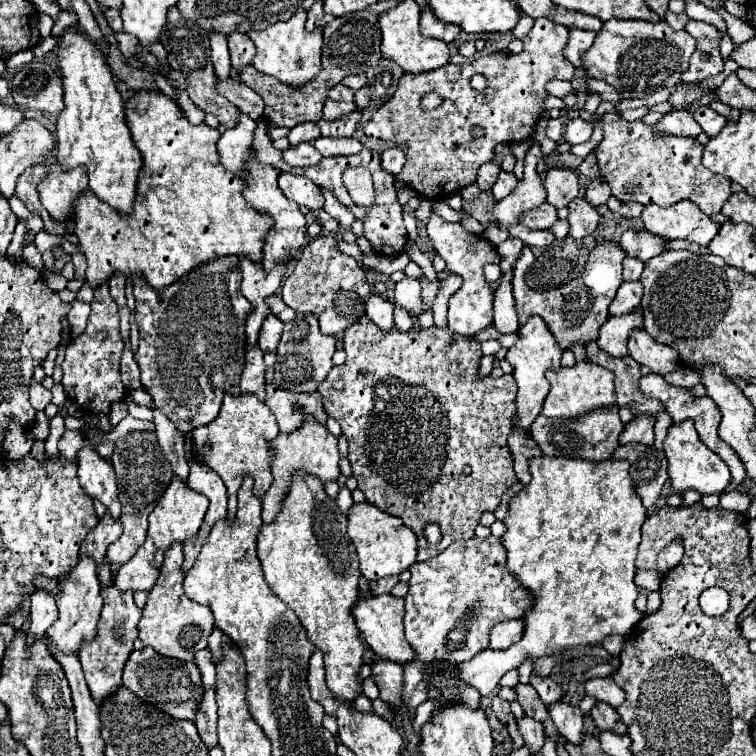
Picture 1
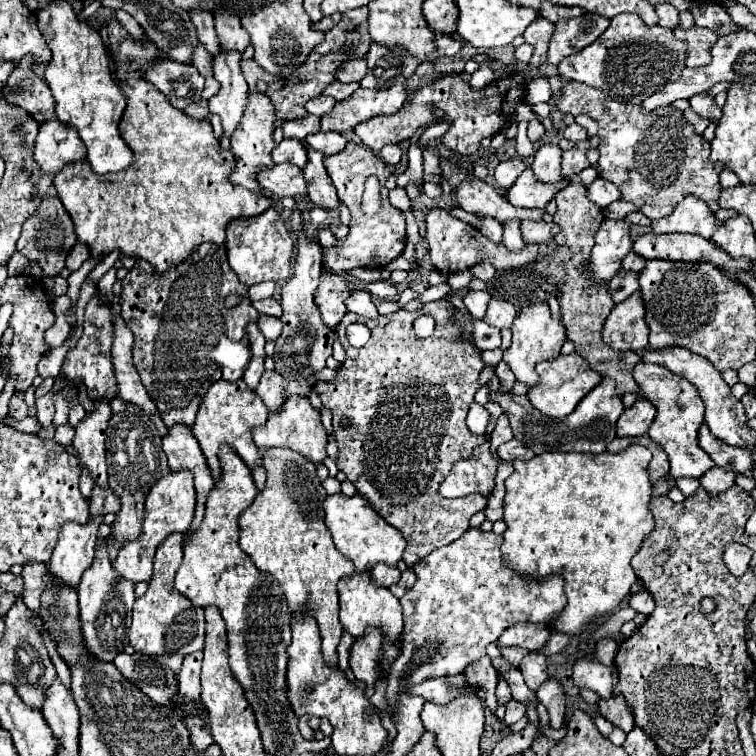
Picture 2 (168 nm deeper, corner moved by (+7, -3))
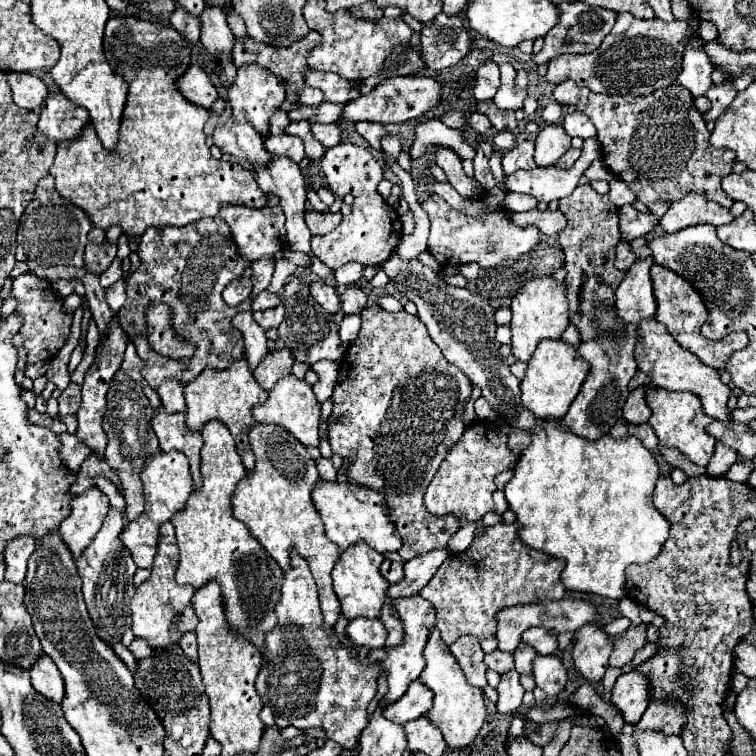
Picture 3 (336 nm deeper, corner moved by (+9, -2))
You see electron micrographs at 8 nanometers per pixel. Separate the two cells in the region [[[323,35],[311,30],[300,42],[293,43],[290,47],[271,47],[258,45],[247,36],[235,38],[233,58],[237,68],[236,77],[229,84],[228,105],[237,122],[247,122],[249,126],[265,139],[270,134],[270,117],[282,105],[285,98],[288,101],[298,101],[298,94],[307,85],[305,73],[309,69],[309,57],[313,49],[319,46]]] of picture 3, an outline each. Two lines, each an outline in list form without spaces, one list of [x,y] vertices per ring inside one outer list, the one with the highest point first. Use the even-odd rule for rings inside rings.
[[[311,30],[311,34],[308,34],[300,42],[293,43],[290,47],[271,47],[265,45],[258,45],[253,42],[253,39],[247,36],[242,38],[235,38],[235,47],[233,50],[233,58],[230,60],[234,62],[237,69],[241,69],[246,66],[259,66],[264,70],[270,71],[273,75],[280,78],[285,88],[285,98],[288,101],[298,101],[298,94],[303,87],[307,85],[305,73],[309,69],[309,57],[313,49],[319,46],[323,39],[323,35],[318,31]]]
[[[246,66],[237,69],[236,77],[229,84],[228,105],[233,112],[233,118],[237,122],[247,122],[249,126],[265,139],[270,134],[270,117],[285,100],[285,88],[280,78],[270,71],[264,70],[259,66]]]

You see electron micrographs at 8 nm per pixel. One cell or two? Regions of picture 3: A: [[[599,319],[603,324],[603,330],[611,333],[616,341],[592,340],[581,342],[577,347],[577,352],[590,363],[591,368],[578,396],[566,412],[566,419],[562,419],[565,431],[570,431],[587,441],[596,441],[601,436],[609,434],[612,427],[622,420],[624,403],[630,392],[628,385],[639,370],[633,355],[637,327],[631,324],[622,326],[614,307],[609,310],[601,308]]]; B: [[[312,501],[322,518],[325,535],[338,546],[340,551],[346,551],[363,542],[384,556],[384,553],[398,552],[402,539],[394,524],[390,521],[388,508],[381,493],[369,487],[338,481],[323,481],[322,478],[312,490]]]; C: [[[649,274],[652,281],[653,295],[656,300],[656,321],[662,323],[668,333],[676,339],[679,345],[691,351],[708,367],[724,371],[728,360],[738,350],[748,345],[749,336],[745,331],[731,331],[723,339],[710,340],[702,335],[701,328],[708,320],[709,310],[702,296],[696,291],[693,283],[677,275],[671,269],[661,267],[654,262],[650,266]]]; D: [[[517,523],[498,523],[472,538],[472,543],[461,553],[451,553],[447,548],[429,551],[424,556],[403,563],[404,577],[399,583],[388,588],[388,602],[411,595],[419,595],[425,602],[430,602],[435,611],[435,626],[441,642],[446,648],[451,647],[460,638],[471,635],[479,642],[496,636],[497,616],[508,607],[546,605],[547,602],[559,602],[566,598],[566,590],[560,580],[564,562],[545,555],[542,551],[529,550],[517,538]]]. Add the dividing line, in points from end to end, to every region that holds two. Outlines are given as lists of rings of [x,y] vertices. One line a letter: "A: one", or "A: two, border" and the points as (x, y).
A: one
B: one
C: one
D: two, border (449, 552), (433, 573), (417, 594)

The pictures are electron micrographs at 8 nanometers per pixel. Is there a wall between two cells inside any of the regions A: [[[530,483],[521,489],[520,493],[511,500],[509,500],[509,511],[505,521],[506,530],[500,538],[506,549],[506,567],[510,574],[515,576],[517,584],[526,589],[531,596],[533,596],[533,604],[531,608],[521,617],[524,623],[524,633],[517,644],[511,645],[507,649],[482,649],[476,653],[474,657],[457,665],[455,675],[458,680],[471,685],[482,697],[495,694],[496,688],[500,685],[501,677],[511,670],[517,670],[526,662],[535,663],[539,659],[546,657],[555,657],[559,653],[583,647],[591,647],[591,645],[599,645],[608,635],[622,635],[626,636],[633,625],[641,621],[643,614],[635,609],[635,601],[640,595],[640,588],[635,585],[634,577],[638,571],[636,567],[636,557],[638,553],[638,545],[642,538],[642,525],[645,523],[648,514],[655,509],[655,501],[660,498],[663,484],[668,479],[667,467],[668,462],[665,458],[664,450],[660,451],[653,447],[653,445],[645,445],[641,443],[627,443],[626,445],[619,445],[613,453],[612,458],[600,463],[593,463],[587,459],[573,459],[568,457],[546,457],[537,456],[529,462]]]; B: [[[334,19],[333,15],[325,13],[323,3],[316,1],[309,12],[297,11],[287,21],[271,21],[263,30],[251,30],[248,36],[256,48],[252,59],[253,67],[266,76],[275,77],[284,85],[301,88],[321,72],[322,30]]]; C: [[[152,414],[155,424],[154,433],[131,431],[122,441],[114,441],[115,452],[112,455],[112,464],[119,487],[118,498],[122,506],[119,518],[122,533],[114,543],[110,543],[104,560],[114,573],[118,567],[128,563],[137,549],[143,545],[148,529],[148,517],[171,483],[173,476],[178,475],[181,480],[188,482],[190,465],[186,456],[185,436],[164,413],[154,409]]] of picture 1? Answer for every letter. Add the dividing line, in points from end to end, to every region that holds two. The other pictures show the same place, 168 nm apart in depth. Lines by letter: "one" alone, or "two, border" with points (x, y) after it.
A: two, border (612, 458), (623, 459), (628, 463), (628, 474), (633, 490), (648, 513)
B: two, border (306, 12), (304, 26), (309, 30), (322, 29)
C: two, border (155, 432), (158, 447), (164, 454), (174, 474)

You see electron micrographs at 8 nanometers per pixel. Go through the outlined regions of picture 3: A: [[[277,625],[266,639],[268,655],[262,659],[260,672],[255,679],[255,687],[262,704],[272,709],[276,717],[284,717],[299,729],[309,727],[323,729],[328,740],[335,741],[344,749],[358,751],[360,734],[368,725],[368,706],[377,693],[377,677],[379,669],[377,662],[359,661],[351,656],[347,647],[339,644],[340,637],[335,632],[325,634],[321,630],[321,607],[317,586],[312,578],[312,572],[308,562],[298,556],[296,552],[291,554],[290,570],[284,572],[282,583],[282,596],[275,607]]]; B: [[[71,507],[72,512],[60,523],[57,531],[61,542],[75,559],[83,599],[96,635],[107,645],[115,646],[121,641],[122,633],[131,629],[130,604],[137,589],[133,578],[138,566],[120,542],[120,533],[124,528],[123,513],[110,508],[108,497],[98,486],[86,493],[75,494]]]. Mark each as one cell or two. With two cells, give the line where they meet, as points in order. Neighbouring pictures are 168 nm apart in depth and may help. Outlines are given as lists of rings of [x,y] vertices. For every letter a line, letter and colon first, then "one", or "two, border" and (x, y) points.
A: one
B: two, border (109, 507), (107, 515), (93, 539), (75, 560)

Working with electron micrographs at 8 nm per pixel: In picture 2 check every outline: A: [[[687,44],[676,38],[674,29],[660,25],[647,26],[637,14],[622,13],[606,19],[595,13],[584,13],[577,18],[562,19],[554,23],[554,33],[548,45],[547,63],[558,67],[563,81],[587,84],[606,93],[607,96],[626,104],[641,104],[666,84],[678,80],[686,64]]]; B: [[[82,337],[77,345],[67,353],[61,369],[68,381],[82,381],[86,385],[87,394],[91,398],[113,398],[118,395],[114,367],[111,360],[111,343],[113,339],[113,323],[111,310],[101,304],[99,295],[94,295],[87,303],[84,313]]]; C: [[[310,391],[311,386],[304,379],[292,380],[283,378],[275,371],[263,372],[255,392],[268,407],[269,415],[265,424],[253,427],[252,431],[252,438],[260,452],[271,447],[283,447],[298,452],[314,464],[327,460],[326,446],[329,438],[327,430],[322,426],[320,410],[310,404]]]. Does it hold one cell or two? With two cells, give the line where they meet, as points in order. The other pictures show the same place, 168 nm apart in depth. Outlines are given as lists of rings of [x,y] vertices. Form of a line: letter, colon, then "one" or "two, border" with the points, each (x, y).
A: two, border (611, 19), (605, 30), (596, 39), (578, 51), (566, 55), (557, 65)
B: one
C: two, border (307, 397), (301, 394), (292, 394), (277, 410), (269, 412)

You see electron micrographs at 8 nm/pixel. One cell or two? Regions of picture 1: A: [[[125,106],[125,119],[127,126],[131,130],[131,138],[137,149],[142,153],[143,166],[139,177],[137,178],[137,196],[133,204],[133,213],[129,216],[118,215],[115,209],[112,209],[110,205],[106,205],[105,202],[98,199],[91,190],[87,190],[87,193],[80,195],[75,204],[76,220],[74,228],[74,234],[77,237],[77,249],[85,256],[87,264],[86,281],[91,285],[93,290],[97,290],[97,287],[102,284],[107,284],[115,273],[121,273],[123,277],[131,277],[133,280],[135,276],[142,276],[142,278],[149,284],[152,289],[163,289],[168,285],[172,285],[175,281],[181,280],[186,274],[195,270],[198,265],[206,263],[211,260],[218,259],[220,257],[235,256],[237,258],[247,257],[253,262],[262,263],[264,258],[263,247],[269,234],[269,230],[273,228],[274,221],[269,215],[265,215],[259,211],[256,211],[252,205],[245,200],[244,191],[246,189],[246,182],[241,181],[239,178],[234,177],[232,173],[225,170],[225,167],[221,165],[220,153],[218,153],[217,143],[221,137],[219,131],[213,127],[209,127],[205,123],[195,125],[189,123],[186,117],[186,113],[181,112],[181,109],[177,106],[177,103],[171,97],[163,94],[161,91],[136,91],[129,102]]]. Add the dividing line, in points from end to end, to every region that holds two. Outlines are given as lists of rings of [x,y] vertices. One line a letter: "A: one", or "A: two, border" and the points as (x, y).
A: one

